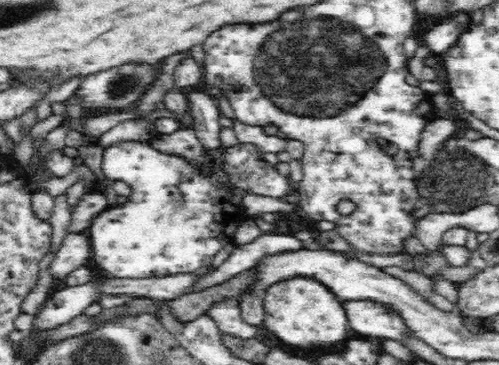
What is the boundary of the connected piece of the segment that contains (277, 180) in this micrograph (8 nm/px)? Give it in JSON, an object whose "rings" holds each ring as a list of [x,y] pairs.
{"rings":[[[238,145],[227,149],[227,172],[239,189],[251,189],[255,195],[283,197],[291,191],[291,181],[275,171],[275,167],[263,159],[252,145]]]}

